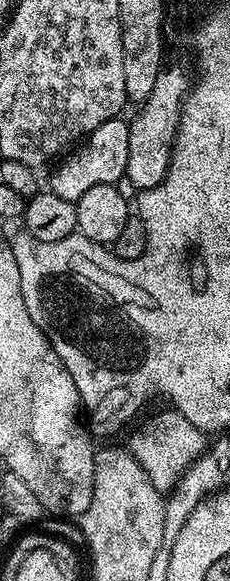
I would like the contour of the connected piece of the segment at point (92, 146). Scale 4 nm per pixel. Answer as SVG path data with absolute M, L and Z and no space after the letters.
M119 117L104 121L104 125L100 125L100 129L96 129L92 134L81 140L57 164L59 167L50 175L48 190L56 193L56 197L77 201L80 197L84 197L84 193L88 193L88 189L92 189L96 185L117 184L118 178L121 180L125 176L126 166L128 165L129 132L130 125L125 118Z

